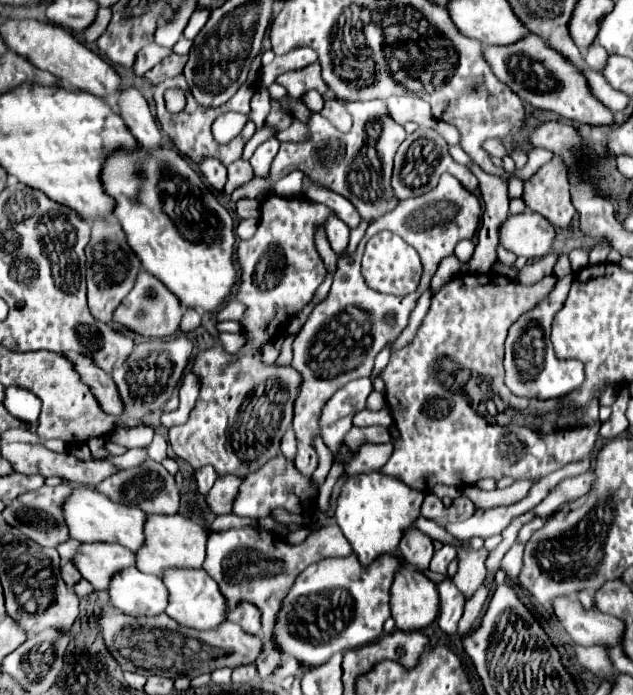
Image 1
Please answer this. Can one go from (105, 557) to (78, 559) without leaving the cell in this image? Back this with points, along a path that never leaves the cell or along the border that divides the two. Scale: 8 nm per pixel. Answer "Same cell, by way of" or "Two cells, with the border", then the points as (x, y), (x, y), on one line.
Same cell, by way of (94, 566)

